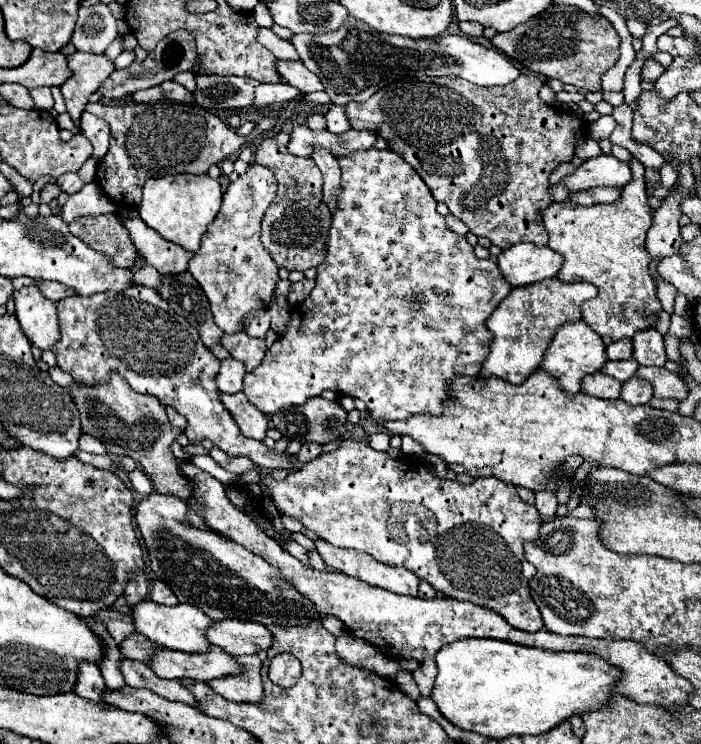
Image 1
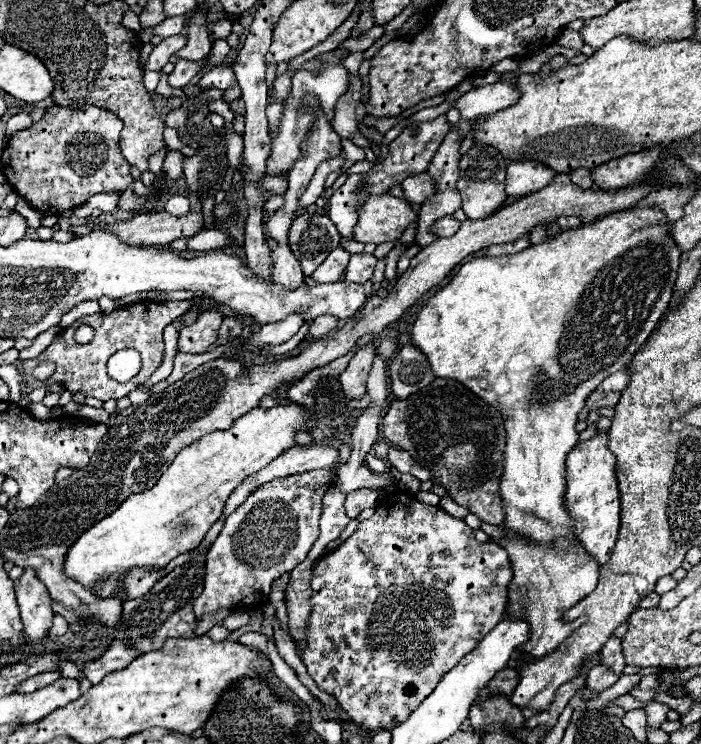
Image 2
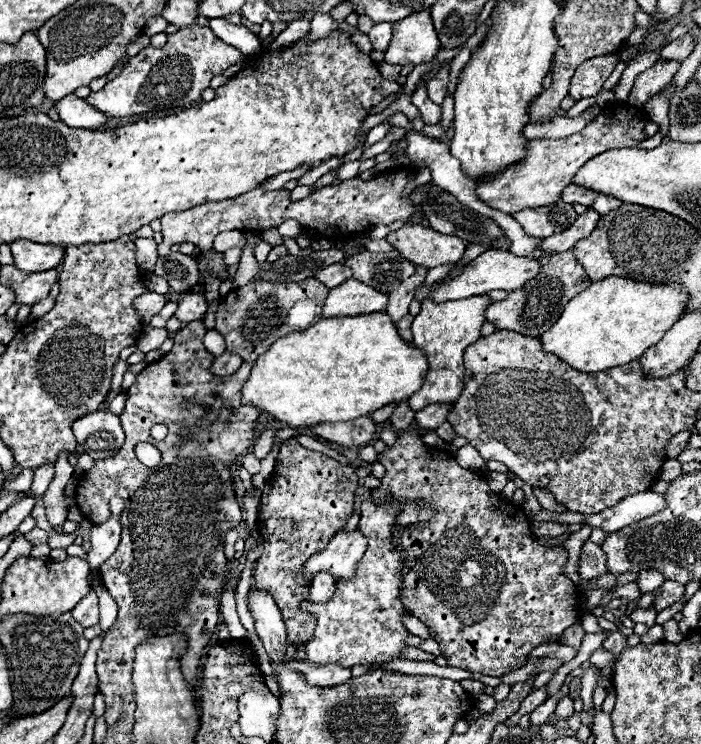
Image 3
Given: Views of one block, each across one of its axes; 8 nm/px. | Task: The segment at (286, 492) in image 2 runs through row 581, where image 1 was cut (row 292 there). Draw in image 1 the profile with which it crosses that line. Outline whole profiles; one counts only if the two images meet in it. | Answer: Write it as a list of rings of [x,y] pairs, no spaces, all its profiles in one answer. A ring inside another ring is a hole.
[[[252,164],[246,174],[230,182],[224,192],[222,210],[202,236],[202,246],[190,260],[188,272],[208,296],[216,324],[226,334],[244,332],[244,318],[256,310],[266,310],[280,280],[278,266],[260,242],[260,222],[266,208],[276,198],[274,174],[258,164]]]

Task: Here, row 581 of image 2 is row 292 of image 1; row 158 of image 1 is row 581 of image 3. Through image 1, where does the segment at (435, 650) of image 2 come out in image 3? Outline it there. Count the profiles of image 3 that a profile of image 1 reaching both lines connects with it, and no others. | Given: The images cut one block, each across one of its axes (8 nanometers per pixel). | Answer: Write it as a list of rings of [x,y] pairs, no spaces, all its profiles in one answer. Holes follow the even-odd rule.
[[[372,496],[364,498],[360,510],[362,516],[358,528],[368,538],[368,550],[358,562],[354,576],[340,580],[334,596],[328,602],[302,604],[304,612],[318,616],[316,632],[306,644],[306,656],[314,664],[338,664],[352,668],[356,664],[366,666],[374,662],[392,662],[402,658],[402,650],[406,648],[404,640],[410,632],[402,622],[402,614],[408,614],[408,610],[400,600],[404,556],[392,536],[398,526],[404,528],[406,524],[410,526],[430,520],[436,510],[430,504],[398,504],[392,498],[386,498],[384,504],[376,504]]]

